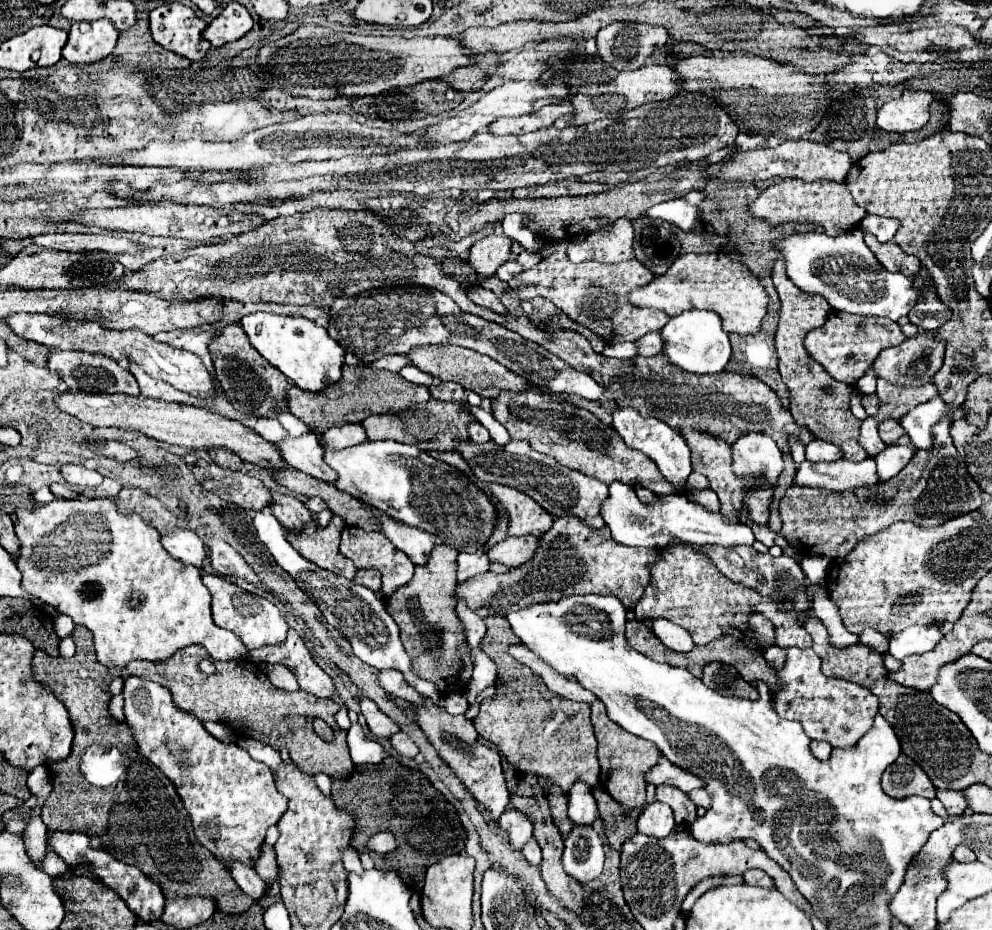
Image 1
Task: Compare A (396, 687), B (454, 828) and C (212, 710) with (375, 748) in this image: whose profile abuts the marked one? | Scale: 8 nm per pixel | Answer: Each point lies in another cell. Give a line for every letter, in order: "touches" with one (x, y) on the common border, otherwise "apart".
A: apart
B: touches (372, 763)
C: touches (349, 749)

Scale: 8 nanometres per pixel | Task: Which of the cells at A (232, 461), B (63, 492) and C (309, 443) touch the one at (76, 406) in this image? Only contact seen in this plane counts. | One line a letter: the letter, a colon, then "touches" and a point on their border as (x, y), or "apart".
A: touches (228, 449)
B: apart
C: touches (281, 455)

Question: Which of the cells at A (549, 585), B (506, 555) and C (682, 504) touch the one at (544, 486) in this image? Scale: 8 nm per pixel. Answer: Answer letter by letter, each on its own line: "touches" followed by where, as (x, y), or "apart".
A: touches (580, 521)
B: apart
C: touches (601, 505)

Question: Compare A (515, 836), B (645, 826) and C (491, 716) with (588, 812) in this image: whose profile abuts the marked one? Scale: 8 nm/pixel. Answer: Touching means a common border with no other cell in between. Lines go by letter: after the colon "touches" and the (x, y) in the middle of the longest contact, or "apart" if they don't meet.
A: apart
B: apart
C: touches (582, 781)

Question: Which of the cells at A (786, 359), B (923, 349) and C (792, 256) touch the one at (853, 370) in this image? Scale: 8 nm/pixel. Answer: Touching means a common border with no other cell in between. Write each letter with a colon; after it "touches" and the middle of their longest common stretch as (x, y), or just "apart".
A: touches (818, 361)
B: touches (885, 349)
C: touches (865, 315)

